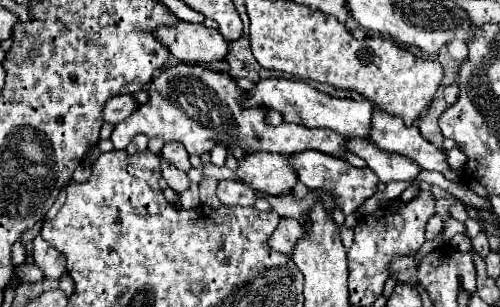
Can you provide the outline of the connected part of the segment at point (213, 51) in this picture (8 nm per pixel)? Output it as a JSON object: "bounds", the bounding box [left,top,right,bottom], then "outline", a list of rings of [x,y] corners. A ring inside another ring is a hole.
{"bounds":[154,21,228,63],"outline":[[[180,21],[172,27],[156,27],[154,37],[184,63],[216,63],[228,53],[228,41],[216,29],[208,29],[204,23]]]}

